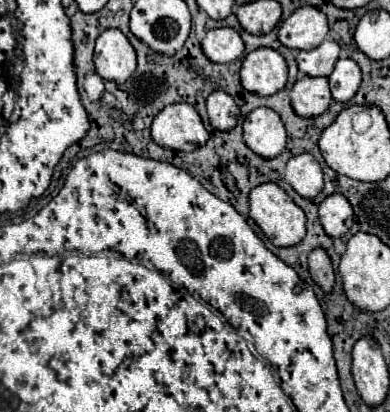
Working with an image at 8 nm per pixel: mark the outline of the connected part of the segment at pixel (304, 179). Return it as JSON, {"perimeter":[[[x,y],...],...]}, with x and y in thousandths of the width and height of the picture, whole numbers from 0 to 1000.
{"perimeter":[[[769,371],[744,381],[744,391],[733,396],[728,434],[749,449],[754,464],[764,464],[785,483],[810,478],[831,449],[826,410],[795,371]]]}

